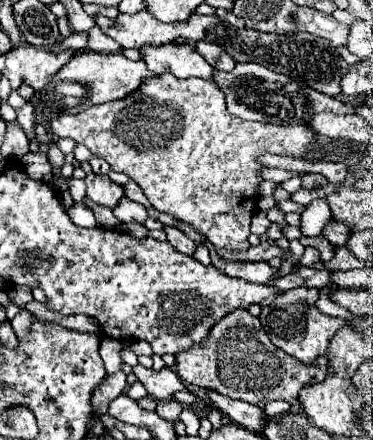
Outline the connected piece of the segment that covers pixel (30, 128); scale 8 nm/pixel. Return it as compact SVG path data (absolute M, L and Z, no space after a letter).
M30 102L16 110L16 120L20 122L24 134L26 134L32 142L36 142L36 114L34 114L34 106L32 106Z

